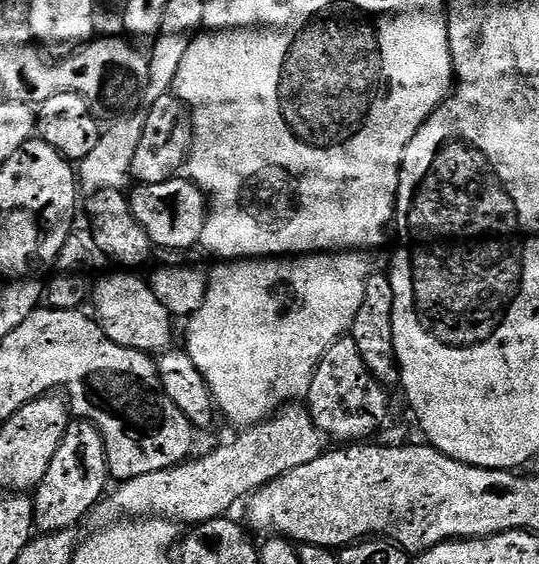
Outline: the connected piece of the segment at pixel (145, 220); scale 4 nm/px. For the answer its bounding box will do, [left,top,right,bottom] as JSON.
[128,175,208,251]

